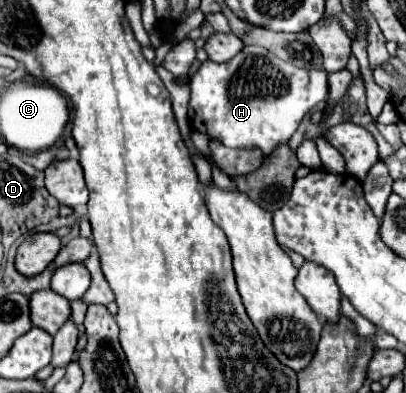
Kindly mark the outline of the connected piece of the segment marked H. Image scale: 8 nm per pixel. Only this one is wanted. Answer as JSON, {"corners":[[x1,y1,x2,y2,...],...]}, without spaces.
{"corners":[[249,45,243,47,241,53,237,53,227,63,213,63,205,61,201,69,191,77,189,89,189,125,193,131,199,131,207,135,209,139,217,139,227,147,233,149,259,149,263,153,263,159,269,159,269,155,281,145,289,143,291,135,297,131,301,119,321,101,329,95,329,83,327,83,327,71,325,69,301,69,291,63,281,61,279,57,273,57,271,51]]}

